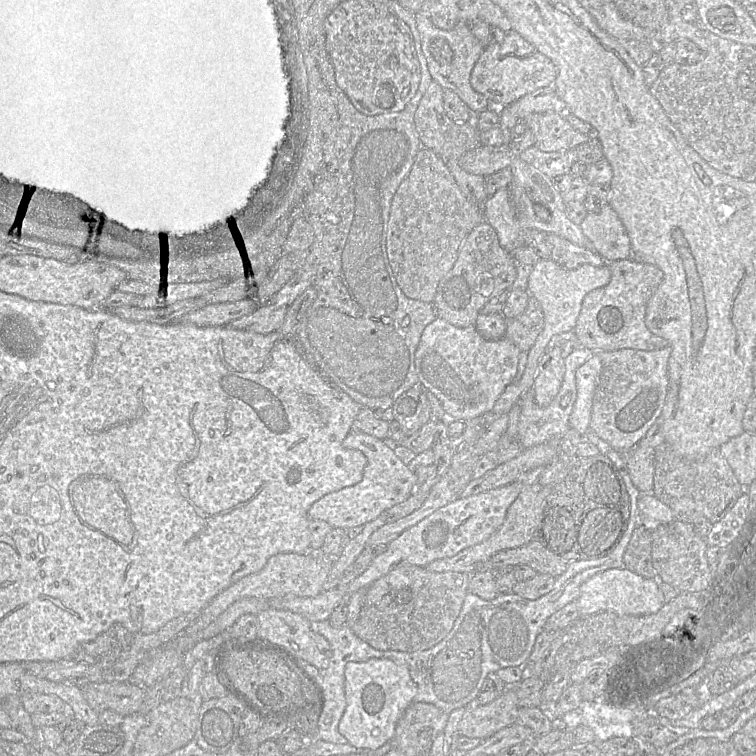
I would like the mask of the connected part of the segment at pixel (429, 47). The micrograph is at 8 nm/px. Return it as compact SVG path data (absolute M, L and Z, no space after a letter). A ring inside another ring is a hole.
M415 13L415 21L420 35L421 49L432 79L444 89L455 92L473 114L478 114L489 107L496 107L491 105L485 96L474 90L470 83L471 72L485 45L472 34L469 24L458 23L453 29L443 30L436 27L423 13Z

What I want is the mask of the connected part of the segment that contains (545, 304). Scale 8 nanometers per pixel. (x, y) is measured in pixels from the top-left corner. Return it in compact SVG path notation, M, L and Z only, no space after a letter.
M540 258L528 278L527 290L540 303L544 314L544 326L535 344L528 352L528 361L521 378L508 384L495 401L491 411L496 414L508 414L510 409L523 397L523 394L532 389L534 378L542 355L550 339L563 332L573 331L581 309L584 296L599 287L605 286L611 279L611 272L606 264L597 267L583 264L575 269L567 269L552 259Z

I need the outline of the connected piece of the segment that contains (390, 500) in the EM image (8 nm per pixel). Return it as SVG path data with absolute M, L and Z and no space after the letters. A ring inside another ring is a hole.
M351 430L343 440L343 446L360 450L366 456L363 477L359 483L330 492L314 502L308 511L310 520L323 520L333 528L343 529L365 525L383 511L406 500L417 487L415 471L410 470L383 439Z

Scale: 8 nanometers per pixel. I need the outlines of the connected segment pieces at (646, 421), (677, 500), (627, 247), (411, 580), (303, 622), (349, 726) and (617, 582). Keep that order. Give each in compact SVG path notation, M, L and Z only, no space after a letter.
M670 346L652 351L633 348L594 351L601 358L602 370L593 398L590 431L620 453L637 446L661 416L669 386L671 352Z
M663 442L654 450L654 467L654 496L671 508L675 520L685 523L693 524L700 517L718 522L745 492L719 449L700 459L687 459Z
M608 202L599 211L588 212L579 225L594 251L606 262L626 259L633 254L626 229Z
M404 565L388 572L366 590L359 616L350 628L373 648L416 652L433 647L453 628L468 593L470 573L433 572Z
M267 609L257 615L258 636L256 639L279 644L298 659L303 659L319 670L328 666L329 659L318 649L312 638L310 621L289 610Z
M387 658L350 661L345 669L346 708L338 730L356 748L375 750L392 740L404 711L414 702L417 685L405 665Z
M610 568L587 579L580 589L577 607L581 616L589 616L603 611L622 615L644 616L657 613L664 605L658 579L643 577L623 568Z

